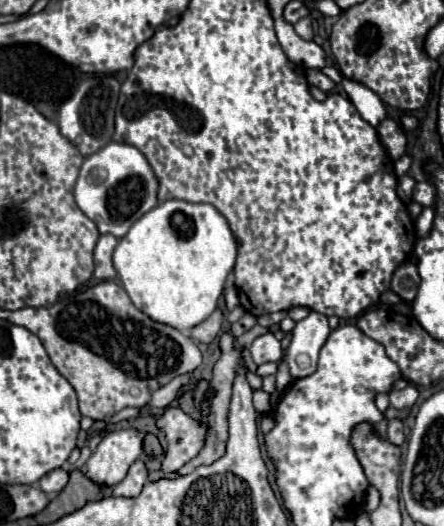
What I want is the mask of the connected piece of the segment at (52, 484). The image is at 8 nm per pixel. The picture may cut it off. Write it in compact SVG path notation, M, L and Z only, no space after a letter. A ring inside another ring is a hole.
M57 468L57 470L51 470L47 472L41 480L39 480L39 486L41 490L45 490L47 494L51 492L61 492L65 488L65 484L69 482L69 472L65 468Z

